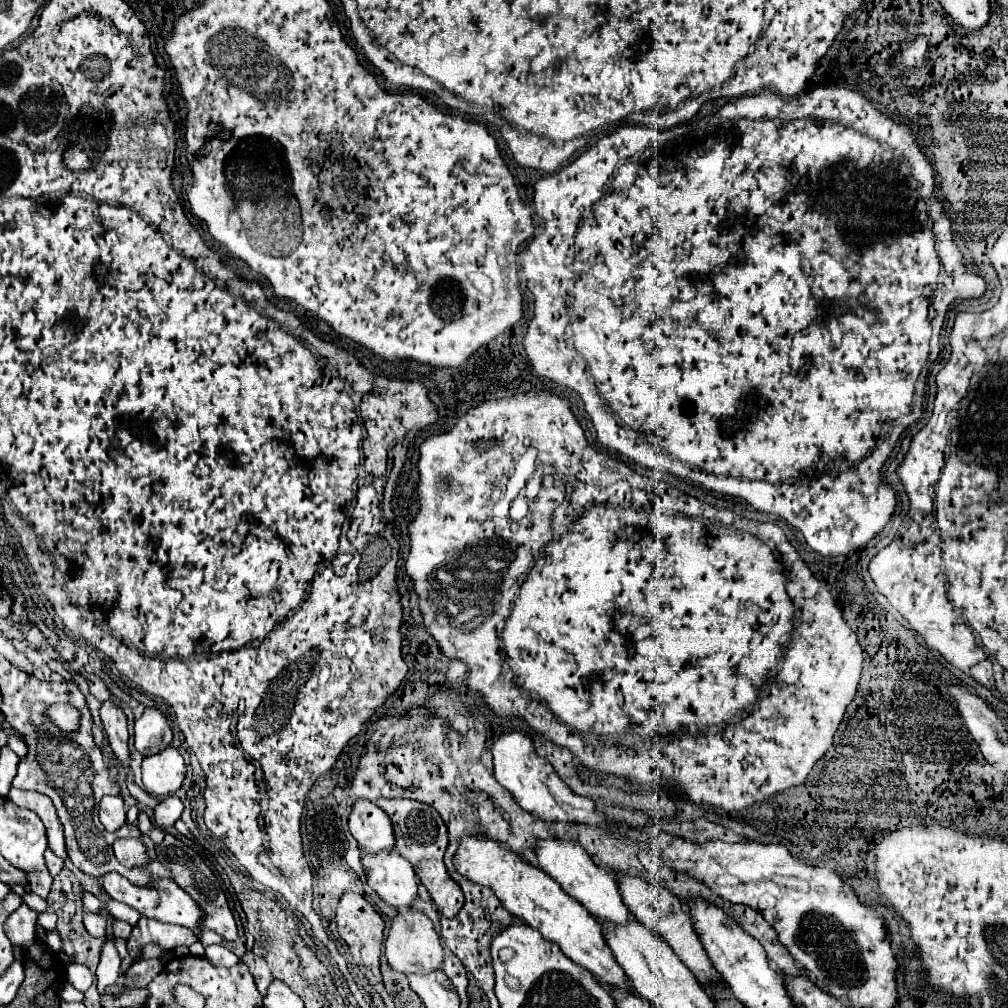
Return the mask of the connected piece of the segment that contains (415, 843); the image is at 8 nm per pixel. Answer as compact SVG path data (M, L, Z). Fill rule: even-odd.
M379 798L377 806L391 818L393 832L395 832L395 850L409 860L421 880L421 884L431 894L431 900L437 904L437 910L441 916L451 918L459 912L463 906L463 892L457 882L453 882L447 874L447 868L443 864L443 854L447 850L447 828L441 820L441 816L427 804L417 800L405 800L405 798Z

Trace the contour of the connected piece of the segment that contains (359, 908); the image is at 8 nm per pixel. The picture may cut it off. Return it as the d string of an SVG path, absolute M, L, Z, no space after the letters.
M345 892L337 904L337 912L335 912L335 924L339 924L339 934L341 938L347 942L357 966L361 968L361 972L365 974L365 978L369 980L369 984L377 990L383 988L381 982L381 972L379 972L379 954L381 954L381 942L383 942L383 918L375 912L375 908L361 896L355 892Z

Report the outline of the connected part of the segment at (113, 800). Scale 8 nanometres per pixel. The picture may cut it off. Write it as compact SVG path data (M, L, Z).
M103 796L99 804L99 820L107 832L115 832L125 824L125 804L121 796Z

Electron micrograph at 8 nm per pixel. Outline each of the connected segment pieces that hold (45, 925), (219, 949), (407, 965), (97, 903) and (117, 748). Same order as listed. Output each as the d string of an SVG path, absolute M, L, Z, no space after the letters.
M46 911L38 915L37 924L44 930L50 931L56 927L57 916L54 912Z
M209 946L205 950L205 958L215 966L225 966L225 968L239 964L239 958L231 950L227 950L225 946Z
M413 908L399 910L399 914L391 922L391 928L389 928L389 934L387 934L383 946L385 946L385 956L387 956L389 966L403 974L433 972L433 970L439 970L441 962L443 962L443 946L441 946L439 934L435 932L435 928L427 916Z
M83 890L83 898L81 900L83 900L83 908L89 910L89 912L99 912L101 910L101 900L95 898L91 892Z
M105 700L101 706L101 720L105 724L105 732L107 732L107 738L109 738L109 744L115 752L115 756L121 760L121 764L127 764L127 760L129 760L129 746L127 746L129 732L127 732L125 712L117 704Z

